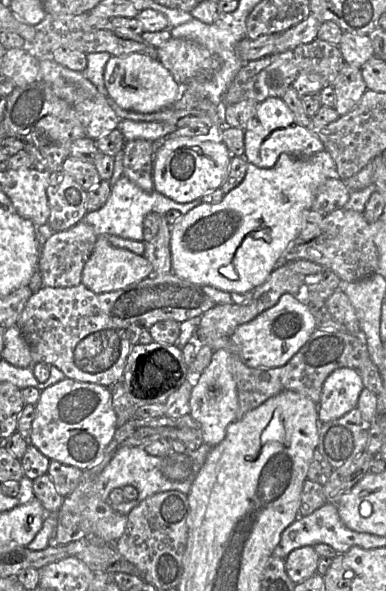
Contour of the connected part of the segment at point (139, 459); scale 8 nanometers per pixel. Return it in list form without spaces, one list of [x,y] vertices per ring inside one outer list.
[[[203,442],[197,450],[186,451],[186,454],[188,454],[191,459],[191,473],[184,480],[173,481],[165,477],[163,474],[163,468],[165,465],[164,457],[152,456],[146,452],[144,447],[122,447],[115,453],[112,459],[99,474],[96,483],[97,493],[102,500],[108,501],[108,495],[113,489],[131,485],[137,489],[138,496],[134,500],[137,500],[138,502],[143,501],[145,498],[153,494],[165,491],[179,491],[187,495],[190,491],[195,475],[203,466],[211,448],[212,446]]]

